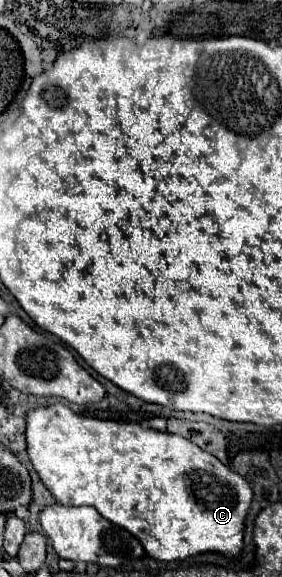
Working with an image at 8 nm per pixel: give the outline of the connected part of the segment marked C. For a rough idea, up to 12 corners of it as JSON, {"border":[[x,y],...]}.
{"border":[[30,411],[34,469],[152,559],[240,559],[254,491],[192,441]]}

